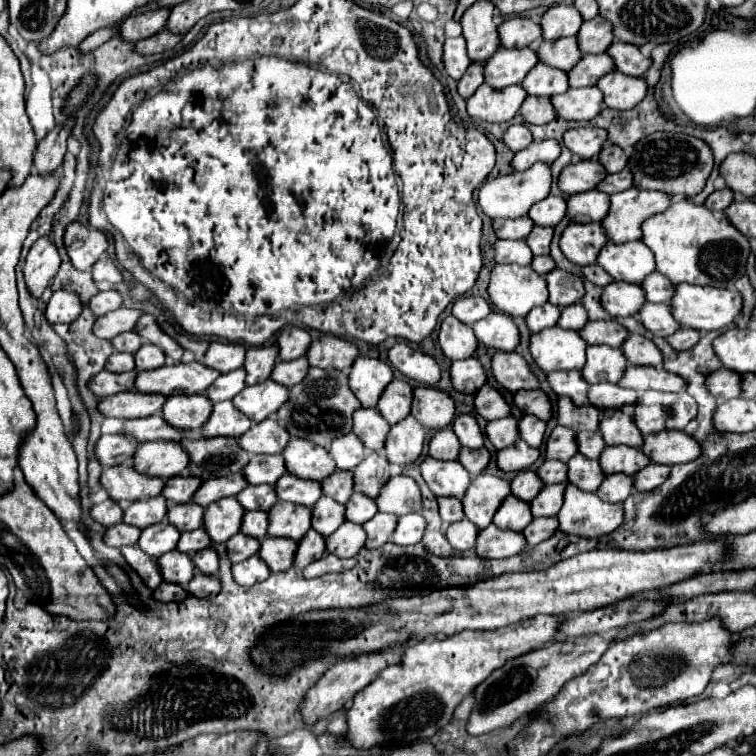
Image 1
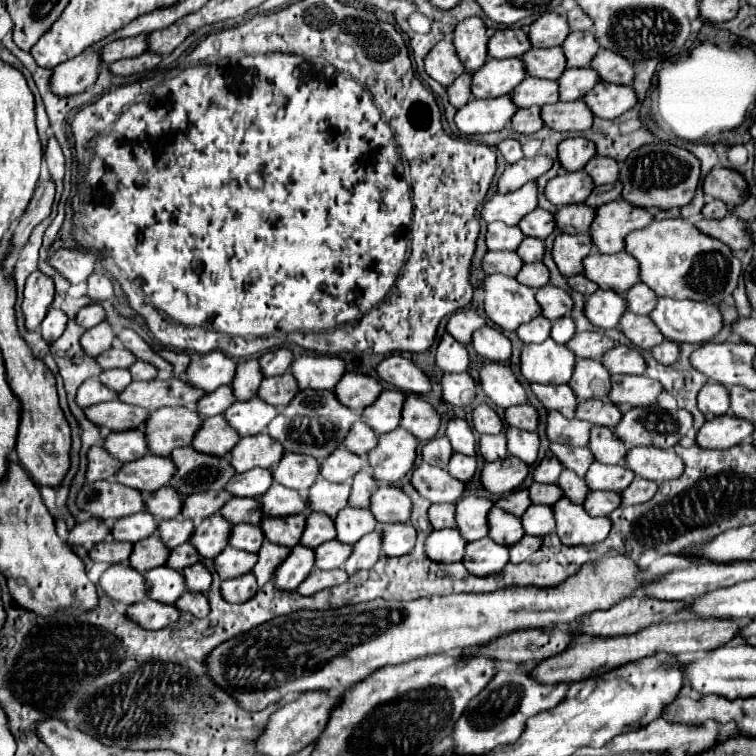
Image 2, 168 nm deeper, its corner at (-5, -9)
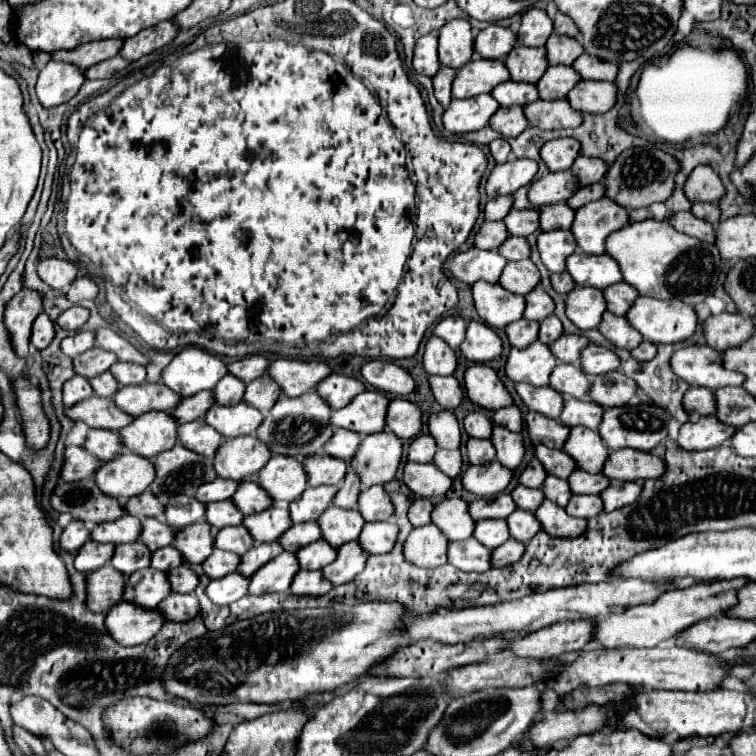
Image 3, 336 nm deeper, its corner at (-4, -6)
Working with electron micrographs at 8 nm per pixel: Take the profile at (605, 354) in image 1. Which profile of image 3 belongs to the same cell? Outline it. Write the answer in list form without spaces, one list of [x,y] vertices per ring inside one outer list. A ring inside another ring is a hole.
[[[557,364],[551,374],[551,384],[557,392],[583,400],[591,388],[591,376],[583,372],[577,364]]]

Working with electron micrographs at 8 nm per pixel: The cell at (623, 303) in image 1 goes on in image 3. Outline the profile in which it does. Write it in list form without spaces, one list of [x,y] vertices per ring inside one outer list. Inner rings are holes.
[[[577,286],[569,292],[567,316],[579,330],[597,328],[605,310],[607,310],[607,302],[603,290]]]

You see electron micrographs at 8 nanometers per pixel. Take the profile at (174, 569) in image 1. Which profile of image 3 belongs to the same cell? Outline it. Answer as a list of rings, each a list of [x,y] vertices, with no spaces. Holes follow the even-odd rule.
[[[145,568],[129,576],[123,600],[135,602],[145,608],[157,608],[161,600],[165,600],[169,594],[171,594],[171,582],[167,572]]]

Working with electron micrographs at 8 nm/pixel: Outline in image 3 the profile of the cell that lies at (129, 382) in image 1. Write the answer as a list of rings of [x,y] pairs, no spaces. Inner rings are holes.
[[[73,376],[65,386],[63,386],[63,404],[69,408],[69,406],[75,406],[77,402],[85,400],[85,398],[91,398],[93,396],[93,388],[89,384],[87,378],[83,376]]]

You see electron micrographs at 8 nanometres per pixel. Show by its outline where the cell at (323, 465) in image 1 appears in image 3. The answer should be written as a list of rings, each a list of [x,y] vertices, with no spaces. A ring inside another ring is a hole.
[[[273,456],[259,472],[257,482],[269,492],[273,502],[293,502],[307,488],[307,472],[297,458]]]

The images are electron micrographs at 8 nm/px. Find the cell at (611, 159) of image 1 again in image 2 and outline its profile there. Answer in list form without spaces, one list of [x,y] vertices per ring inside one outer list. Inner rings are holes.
[[[592,157],[586,165],[584,171],[592,177],[592,181],[596,185],[604,185],[604,183],[614,183],[618,179],[618,163],[614,159],[608,157]]]

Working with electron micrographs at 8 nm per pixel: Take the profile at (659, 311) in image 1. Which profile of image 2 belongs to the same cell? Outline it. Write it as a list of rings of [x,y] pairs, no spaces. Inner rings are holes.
[[[626,311],[620,317],[618,329],[638,347],[638,349],[650,349],[656,347],[664,341],[664,337],[660,335],[660,331],[654,327],[650,317],[644,315],[632,315],[630,311]]]

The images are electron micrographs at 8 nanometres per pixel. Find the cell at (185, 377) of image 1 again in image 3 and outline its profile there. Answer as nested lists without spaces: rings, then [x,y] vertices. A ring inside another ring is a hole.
[[[143,382],[137,386],[121,386],[115,392],[113,400],[123,412],[131,416],[139,416],[149,410],[173,412],[177,404],[183,400],[183,396],[177,392],[171,392],[171,388],[167,388],[161,382],[155,382],[155,384]]]

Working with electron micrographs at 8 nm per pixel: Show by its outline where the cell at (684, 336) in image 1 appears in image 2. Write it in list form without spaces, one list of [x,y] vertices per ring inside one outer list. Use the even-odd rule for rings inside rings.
[[[662,341],[658,347],[652,347],[652,357],[658,363],[672,365],[678,359],[678,351],[680,351],[680,345],[676,345],[672,341]]]

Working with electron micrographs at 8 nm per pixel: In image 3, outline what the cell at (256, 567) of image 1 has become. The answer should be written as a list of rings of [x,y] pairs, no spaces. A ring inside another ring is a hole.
[[[233,572],[231,576],[225,576],[223,580],[211,580],[211,584],[207,586],[207,596],[223,606],[223,604],[233,604],[239,598],[243,598],[249,590],[249,580],[239,576],[239,572]]]

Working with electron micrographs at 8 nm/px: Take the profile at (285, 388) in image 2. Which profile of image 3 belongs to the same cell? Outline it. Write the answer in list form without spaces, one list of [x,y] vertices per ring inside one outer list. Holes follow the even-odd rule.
[[[267,374],[259,376],[259,380],[253,380],[247,384],[247,392],[243,396],[243,400],[247,404],[251,404],[253,408],[261,410],[263,414],[267,414],[271,410],[271,406],[275,404],[275,400],[279,400],[281,396],[281,386]]]

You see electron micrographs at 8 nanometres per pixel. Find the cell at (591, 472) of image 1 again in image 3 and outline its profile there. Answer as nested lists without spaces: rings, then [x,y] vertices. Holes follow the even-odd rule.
[[[547,476],[547,480],[543,482],[543,492],[545,492],[547,500],[551,500],[551,502],[563,506],[563,508],[567,506],[569,498],[573,496],[569,482],[567,480],[561,480],[557,476]]]

